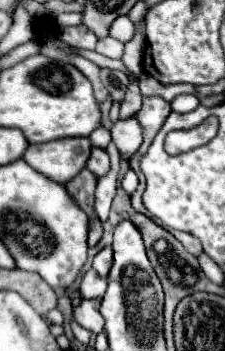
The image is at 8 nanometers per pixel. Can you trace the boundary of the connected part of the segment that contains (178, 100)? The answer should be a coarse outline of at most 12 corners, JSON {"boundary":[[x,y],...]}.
{"boundary":[[192,95],[177,96],[170,105],[173,111],[186,113],[199,105]]}

